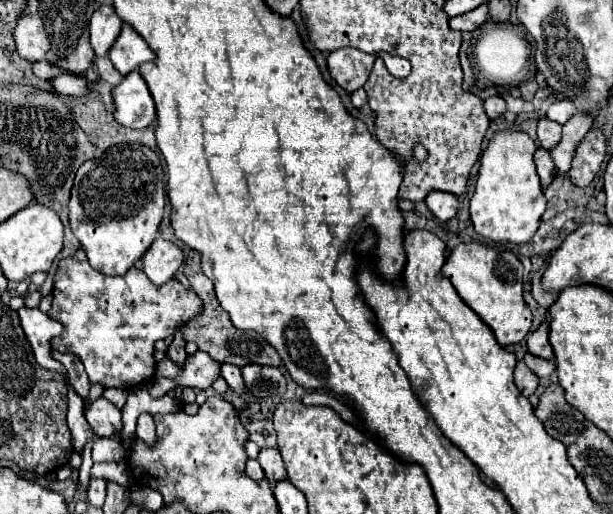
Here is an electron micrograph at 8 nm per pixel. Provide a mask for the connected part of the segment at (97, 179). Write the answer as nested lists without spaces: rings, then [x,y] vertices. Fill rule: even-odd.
[[[123,143],[79,167],[69,199],[69,225],[93,269],[123,275],[155,239],[163,207],[165,191],[159,155],[141,143]]]

